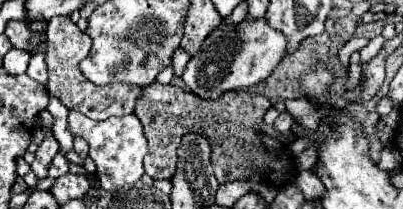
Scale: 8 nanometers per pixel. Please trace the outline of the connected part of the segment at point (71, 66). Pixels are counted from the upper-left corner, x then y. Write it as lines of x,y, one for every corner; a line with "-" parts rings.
55,16
47,22
47,52
45,52
45,64
49,72
47,90
51,96
59,98
69,110
77,110
93,120
105,120
111,116
127,116
133,114
137,100
141,98
141,86
137,84
105,84
97,86
89,82
81,70
79,62
89,56
91,50
91,38
77,28
77,24
71,22
67,16

